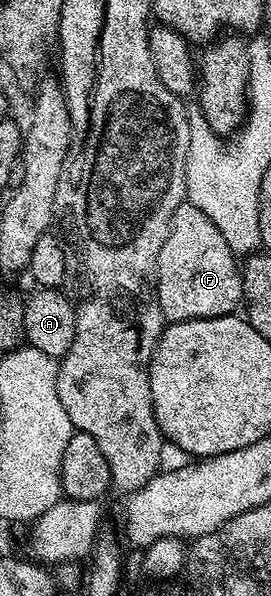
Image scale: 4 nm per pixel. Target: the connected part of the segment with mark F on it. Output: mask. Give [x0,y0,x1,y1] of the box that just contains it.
[156,205,244,323]

